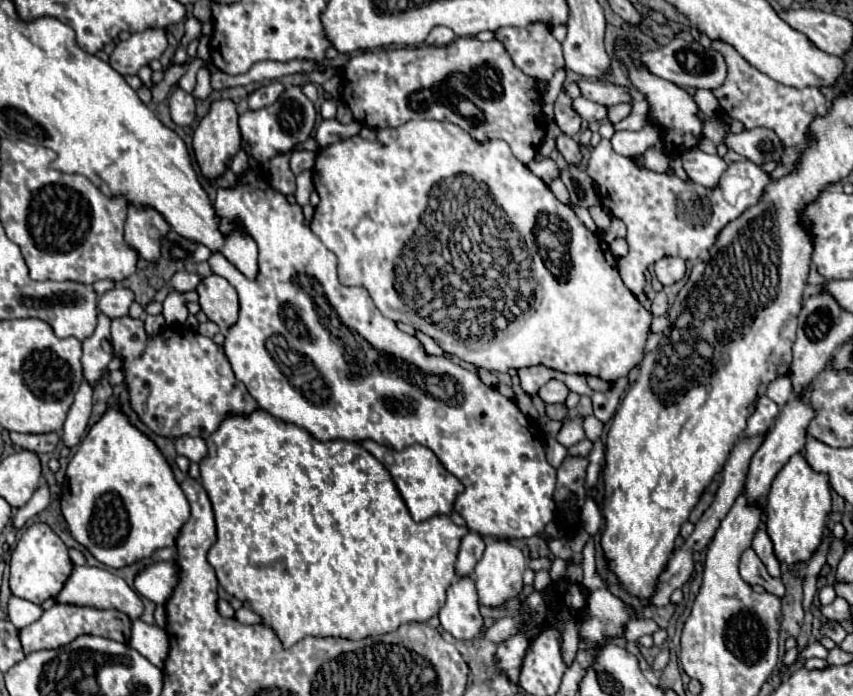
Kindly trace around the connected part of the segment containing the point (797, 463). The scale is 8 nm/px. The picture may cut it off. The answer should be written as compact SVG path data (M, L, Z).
M796 453L794 457L790 457L790 461L778 471L778 475L774 477L772 481L772 487L770 487L770 493L768 493L768 499L766 499L766 531L774 543L774 553L778 557L778 561L786 561L788 565L794 565L798 561L808 561L812 557L812 553L816 551L816 547L820 545L822 541L822 535L824 535L824 521L826 521L826 515L830 511L830 479L826 473L818 473L814 471L808 463L806 463L806 457L804 453Z

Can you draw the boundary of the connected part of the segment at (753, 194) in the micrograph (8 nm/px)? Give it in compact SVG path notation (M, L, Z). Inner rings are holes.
M602 139L592 149L588 175L598 185L602 205L628 227L626 241L630 251L626 257L620 257L618 271L624 285L634 295L638 295L644 287L644 273L648 265L656 263L664 255L698 259L702 251L714 245L718 231L754 205L764 187L770 183L768 173L764 173L758 165L750 161L736 161L724 171L720 187L706 189L694 181L684 181L676 175L640 167L632 157L618 155L608 139Z

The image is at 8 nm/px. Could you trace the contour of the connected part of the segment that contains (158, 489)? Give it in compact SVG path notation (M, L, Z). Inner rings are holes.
M110 405L90 427L88 435L82 439L78 451L70 459L65 477L60 505L72 537L92 557L112 569L138 563L146 557L152 557L158 549L174 545L182 523L186 523L190 517L190 505L186 503L186 495L182 495L166 457L148 435L130 423L118 405Z

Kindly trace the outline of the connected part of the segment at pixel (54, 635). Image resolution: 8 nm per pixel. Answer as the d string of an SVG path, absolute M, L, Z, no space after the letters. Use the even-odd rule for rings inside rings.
M54 603L48 611L42 613L38 621L20 629L20 641L22 641L26 655L32 651L40 651L40 649L58 649L62 645L68 645L80 635L100 635L100 637L108 637L120 643L128 643L130 641L130 617L114 609L92 609L92 607Z

